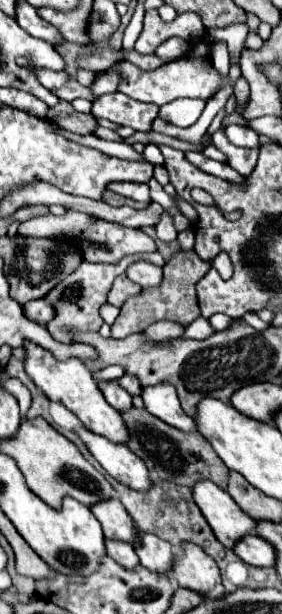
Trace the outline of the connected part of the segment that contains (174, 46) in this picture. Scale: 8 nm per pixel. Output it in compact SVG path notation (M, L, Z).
M168 38L156 49L156 56L160 56L162 60L174 60L174 58L180 58L186 48L188 48L188 42L182 38Z

